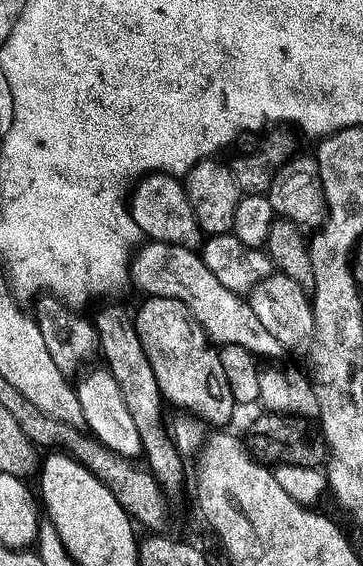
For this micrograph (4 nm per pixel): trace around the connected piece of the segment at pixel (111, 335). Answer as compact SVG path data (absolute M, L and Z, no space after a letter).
M109 305L98 317L95 326L100 341L100 352L105 352L105 359L110 375L119 383L119 391L123 391L123 399L127 403L127 411L137 426L143 445L145 460L153 477L164 490L166 497L176 499L185 485L184 456L177 448L168 426L163 421L167 402L161 394L159 382L155 379L155 371L151 368L151 359L147 359L147 351L143 351L143 343L135 328L134 316L119 305Z

